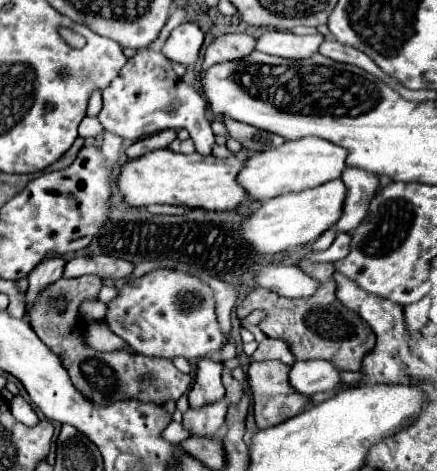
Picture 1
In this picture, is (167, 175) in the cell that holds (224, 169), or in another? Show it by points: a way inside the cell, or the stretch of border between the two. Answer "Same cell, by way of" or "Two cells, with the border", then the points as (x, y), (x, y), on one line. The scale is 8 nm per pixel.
Same cell, by way of (195, 174)

